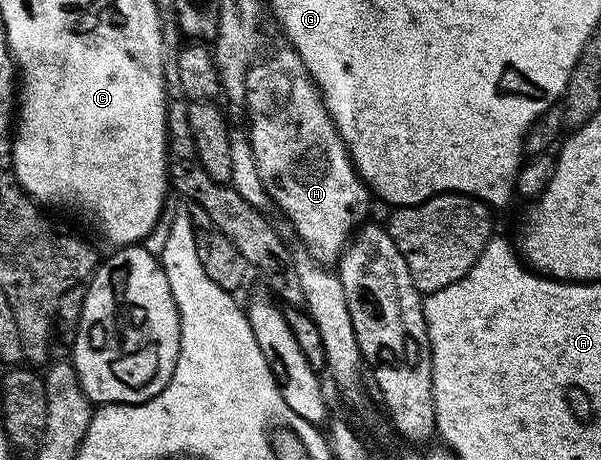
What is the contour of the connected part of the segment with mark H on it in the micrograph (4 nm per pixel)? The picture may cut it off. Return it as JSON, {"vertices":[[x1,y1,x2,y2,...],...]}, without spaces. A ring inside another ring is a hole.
{"vertices":[[285,47,272,59,264,63,257,62,249,68,245,83,245,108,250,113,248,136,251,151,271,204,288,217,313,262,327,267,335,264,343,255,356,228,368,217,372,193,357,173,349,157,347,143,338,133,325,108,323,96,295,50]]}

